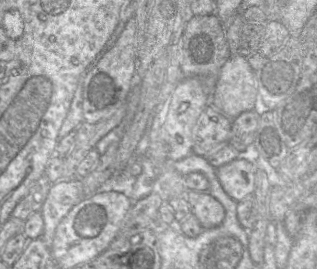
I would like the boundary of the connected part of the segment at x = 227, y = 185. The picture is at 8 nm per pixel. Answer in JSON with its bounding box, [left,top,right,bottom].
[216,158,257,202]

